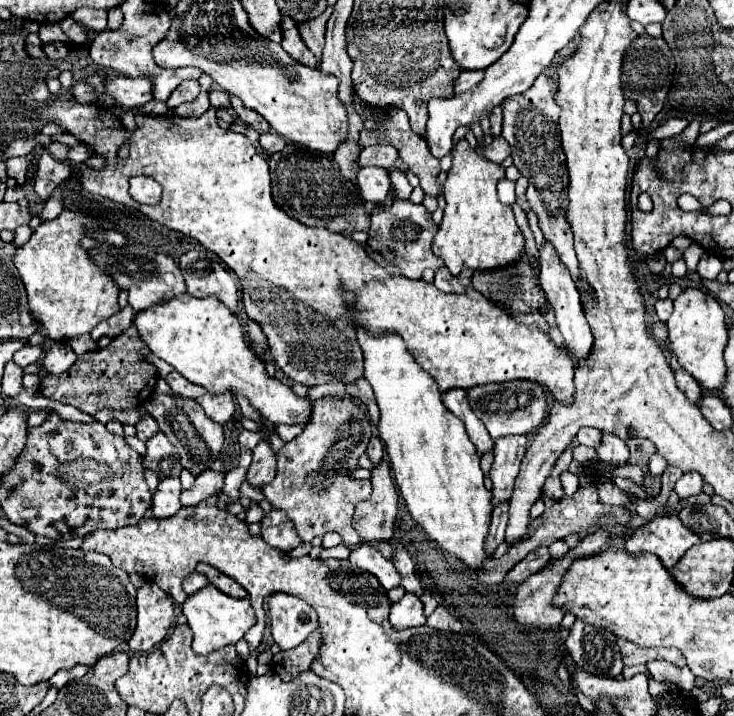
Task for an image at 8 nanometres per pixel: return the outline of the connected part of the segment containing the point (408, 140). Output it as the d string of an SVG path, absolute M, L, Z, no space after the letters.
M352 94L352 98L354 98L354 110L358 112L358 116L360 116L362 120L366 120L366 116L372 116L372 118L376 118L376 122L378 122L378 130L366 130L366 128L364 128L364 130L360 132L360 136L362 136L360 144L362 144L362 146L392 144L394 148L398 148L400 160L408 166L408 170L412 170L412 172L420 178L420 186L424 188L424 192L430 194L430 196L438 196L440 188L438 188L438 184L436 184L436 176L438 176L438 172L440 172L440 160L436 160L436 158L428 152L426 140L410 130L406 112L404 112L402 108L396 108L396 106L392 106L392 108L372 108L372 106L364 104L356 94Z

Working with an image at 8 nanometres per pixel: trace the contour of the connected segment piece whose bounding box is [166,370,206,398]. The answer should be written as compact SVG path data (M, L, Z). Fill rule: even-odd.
M174 370L174 372L170 372L170 374L166 376L166 382L170 384L172 392L174 392L174 394L180 394L180 396L200 398L202 394L206 394L206 388L202 388L202 386L196 386L196 384L192 384L192 382L188 382L188 380L186 380L182 374L178 374L176 370Z

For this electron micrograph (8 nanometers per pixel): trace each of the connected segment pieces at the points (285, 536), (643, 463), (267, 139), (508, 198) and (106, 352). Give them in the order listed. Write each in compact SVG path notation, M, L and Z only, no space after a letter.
M270 508L270 512L260 520L260 538L272 548L282 548L284 552L290 552L302 542L296 536L292 522L286 518L286 512L278 508Z
M632 438L626 440L626 444L630 448L630 464L638 464L644 472L648 472L648 460L656 452L654 444L644 438Z
M266 132L260 136L260 146L264 148L264 152L270 156L274 152L280 152L286 146L286 140L282 136L278 136L276 132Z
M504 180L504 182L500 182L498 184L498 198L504 202L504 204L508 204L508 206L512 206L514 204L514 184L510 182L510 180Z
M130 324L130 328L124 330L120 336L116 336L106 348L80 354L76 362L70 366L70 370L66 370L64 374L44 376L40 392L50 400L70 404L88 414L96 414L102 408L114 408L114 410L140 408L154 392L156 384L156 366L146 360L146 356L150 354L152 352L142 342L136 326Z

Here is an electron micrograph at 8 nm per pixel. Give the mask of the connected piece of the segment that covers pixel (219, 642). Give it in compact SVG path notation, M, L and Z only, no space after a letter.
M212 584L190 594L186 598L186 602L182 604L182 614L186 616L188 626L194 632L192 648L198 654L206 654L206 652L212 652L216 648L236 644L256 624L256 616L254 616L254 610L252 610L248 598L244 598L244 600L232 598L232 596L220 592L218 588L214 588Z

